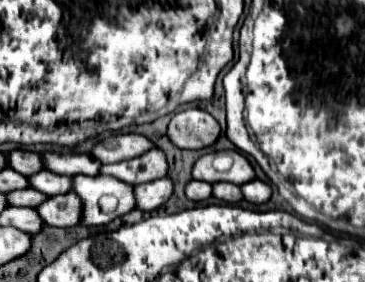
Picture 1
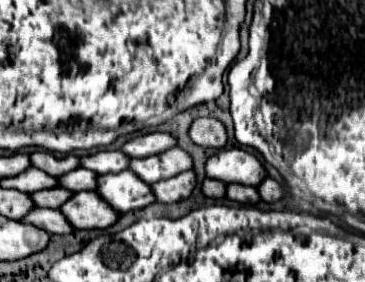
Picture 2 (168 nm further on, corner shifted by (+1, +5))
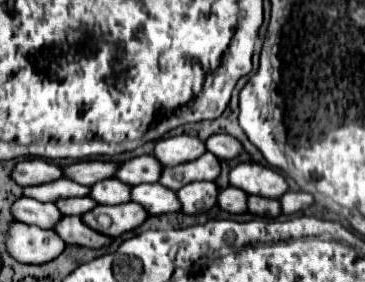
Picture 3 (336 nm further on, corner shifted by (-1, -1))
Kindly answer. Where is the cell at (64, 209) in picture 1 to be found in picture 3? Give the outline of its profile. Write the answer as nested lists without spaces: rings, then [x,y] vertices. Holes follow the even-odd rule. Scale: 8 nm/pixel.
[[[127,202],[119,206],[95,206],[93,210],[85,212],[85,216],[81,216],[81,220],[89,228],[111,238],[121,236],[131,228],[137,228],[145,218],[147,218],[145,208],[141,208],[135,202]]]

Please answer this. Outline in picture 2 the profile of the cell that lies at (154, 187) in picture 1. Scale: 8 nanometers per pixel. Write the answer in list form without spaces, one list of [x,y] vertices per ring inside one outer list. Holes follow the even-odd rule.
[[[189,170],[189,172],[183,172],[183,174],[177,174],[169,180],[159,180],[153,184],[153,192],[157,196],[157,202],[165,202],[165,204],[173,204],[173,202],[181,202],[181,200],[187,200],[193,190],[197,186],[197,178],[195,178],[195,172]]]

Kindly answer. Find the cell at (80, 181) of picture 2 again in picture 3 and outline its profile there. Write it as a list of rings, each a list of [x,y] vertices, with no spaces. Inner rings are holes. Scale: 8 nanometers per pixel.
[[[105,178],[91,186],[89,196],[97,204],[123,204],[129,202],[129,186],[117,178]]]

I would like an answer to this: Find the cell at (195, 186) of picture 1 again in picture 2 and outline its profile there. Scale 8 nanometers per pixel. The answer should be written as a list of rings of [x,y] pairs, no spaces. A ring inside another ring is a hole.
[[[207,178],[203,182],[203,194],[209,196],[209,198],[225,198],[225,192],[227,192],[227,184],[221,182],[221,180]]]

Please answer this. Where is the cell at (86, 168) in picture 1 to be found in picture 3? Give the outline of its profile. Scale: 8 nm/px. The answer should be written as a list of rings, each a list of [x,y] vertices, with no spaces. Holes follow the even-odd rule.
[[[137,156],[131,160],[119,162],[115,178],[129,186],[135,186],[143,182],[157,182],[159,174],[161,174],[161,164],[153,156]]]

